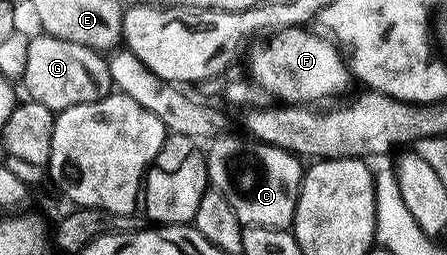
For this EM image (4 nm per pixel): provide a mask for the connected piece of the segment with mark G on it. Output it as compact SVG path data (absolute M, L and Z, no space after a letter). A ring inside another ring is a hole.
M42 32L36 35L31 38L29 57L21 79L30 101L40 102L45 104L45 108L58 112L77 104L96 102L112 93L107 58L100 51L81 44L69 44L69 40L57 40Z

